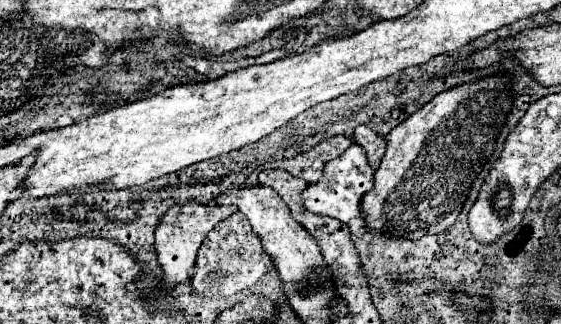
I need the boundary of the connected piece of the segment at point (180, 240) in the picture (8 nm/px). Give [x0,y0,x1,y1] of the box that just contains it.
[150,202,238,298]

